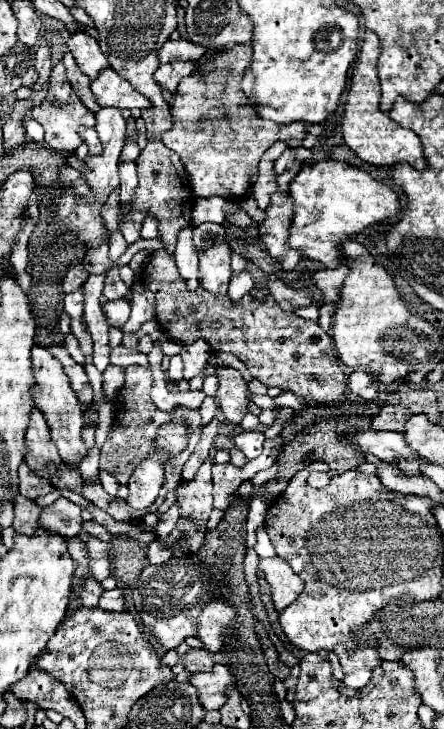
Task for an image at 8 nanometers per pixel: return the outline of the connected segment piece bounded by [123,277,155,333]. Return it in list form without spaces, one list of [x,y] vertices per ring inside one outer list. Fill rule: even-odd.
[[[135,277],[133,299],[129,301],[129,305],[131,305],[131,315],[129,321],[123,325],[123,333],[135,333],[143,323],[155,317],[155,297],[145,287],[145,283],[141,283],[139,277]]]

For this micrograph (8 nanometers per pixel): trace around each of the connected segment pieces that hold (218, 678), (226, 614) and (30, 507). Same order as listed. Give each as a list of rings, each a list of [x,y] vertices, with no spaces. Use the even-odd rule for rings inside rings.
[[[215,665],[209,673],[195,673],[189,677],[189,683],[197,687],[199,703],[205,707],[205,711],[221,709],[225,703],[225,689],[231,685],[233,677],[229,673],[229,667]]]
[[[209,601],[205,603],[203,611],[197,617],[197,637],[201,639],[205,649],[221,649],[223,647],[223,631],[225,625],[231,625],[235,621],[235,609],[227,603]]]
[[[13,495],[13,505],[15,505],[15,519],[13,519],[13,529],[23,535],[33,535],[37,525],[37,517],[41,513],[41,507],[33,503],[31,499],[23,495]]]

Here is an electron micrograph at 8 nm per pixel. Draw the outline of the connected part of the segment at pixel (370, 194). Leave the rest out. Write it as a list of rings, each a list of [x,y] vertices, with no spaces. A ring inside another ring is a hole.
[[[341,161],[305,163],[295,179],[289,183],[289,195],[293,199],[293,219],[289,227],[287,245],[301,251],[303,257],[319,261],[329,269],[335,269],[341,257],[343,239],[375,225],[399,211],[399,197],[387,185],[375,181],[365,171]]]

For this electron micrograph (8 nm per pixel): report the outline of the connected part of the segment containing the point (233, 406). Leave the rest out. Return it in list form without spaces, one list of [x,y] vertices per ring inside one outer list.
[[[219,367],[215,371],[215,377],[219,379],[219,389],[215,395],[219,409],[223,411],[227,421],[241,423],[249,405],[247,381],[241,377],[237,369],[229,369],[229,367]]]

